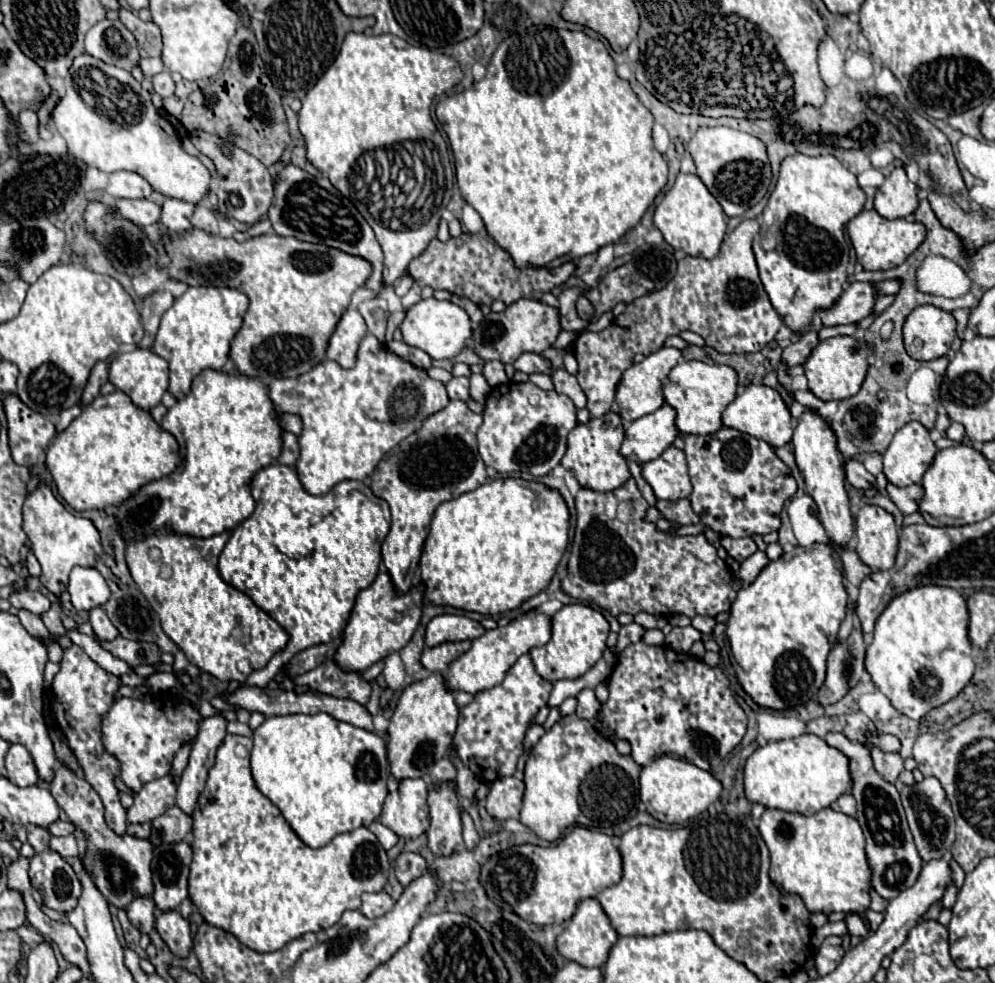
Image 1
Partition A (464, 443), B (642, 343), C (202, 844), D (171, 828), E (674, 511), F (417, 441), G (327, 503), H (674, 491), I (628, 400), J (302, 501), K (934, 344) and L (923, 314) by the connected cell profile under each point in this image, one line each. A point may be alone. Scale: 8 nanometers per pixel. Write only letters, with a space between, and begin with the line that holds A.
A F
B
C
D
E
G J
H
I
K L

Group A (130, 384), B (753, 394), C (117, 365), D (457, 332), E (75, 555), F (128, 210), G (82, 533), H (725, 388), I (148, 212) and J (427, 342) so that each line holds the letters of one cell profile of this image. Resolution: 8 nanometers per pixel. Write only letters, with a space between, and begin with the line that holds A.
A C
B
D J
E G
F I
H

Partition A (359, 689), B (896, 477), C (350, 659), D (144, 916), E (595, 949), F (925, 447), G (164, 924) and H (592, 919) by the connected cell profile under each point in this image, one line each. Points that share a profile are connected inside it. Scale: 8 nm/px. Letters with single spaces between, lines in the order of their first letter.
A
B F
C
D
E H
G

